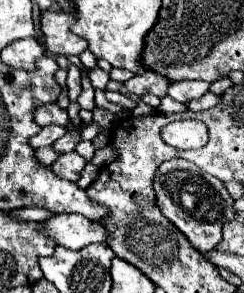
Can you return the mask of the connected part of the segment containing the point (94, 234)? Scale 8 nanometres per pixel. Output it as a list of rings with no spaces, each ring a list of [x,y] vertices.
[[[57,213],[41,221],[43,231],[61,247],[83,249],[89,243],[105,243],[107,231],[95,223],[75,213]]]

